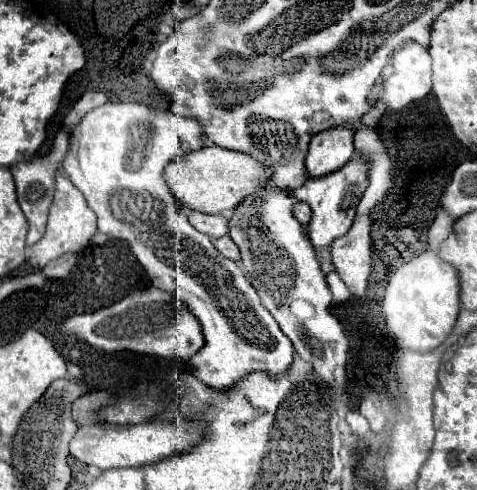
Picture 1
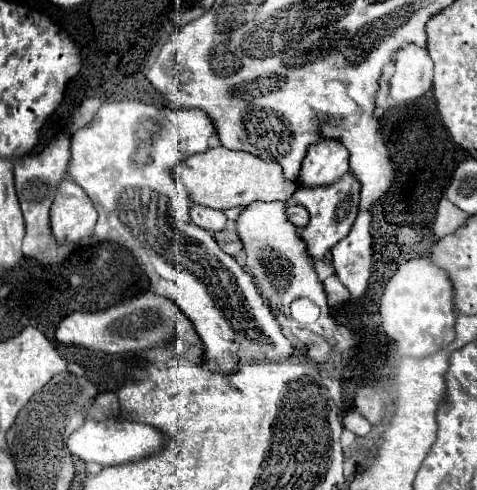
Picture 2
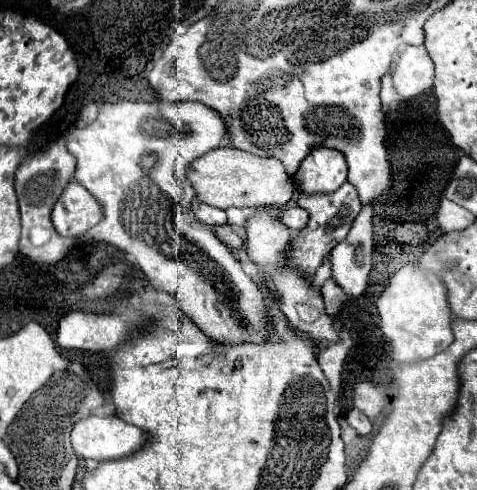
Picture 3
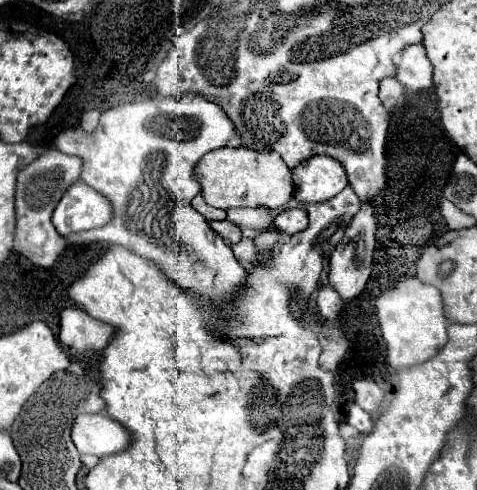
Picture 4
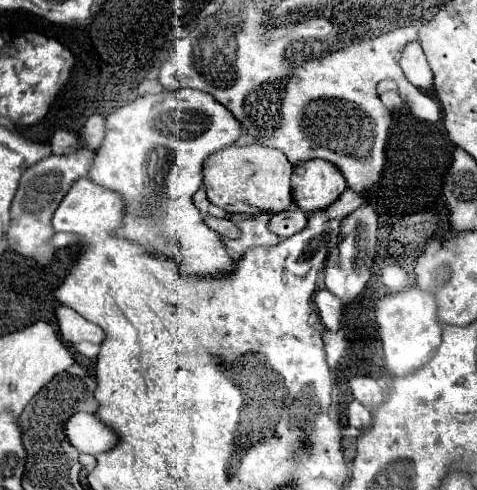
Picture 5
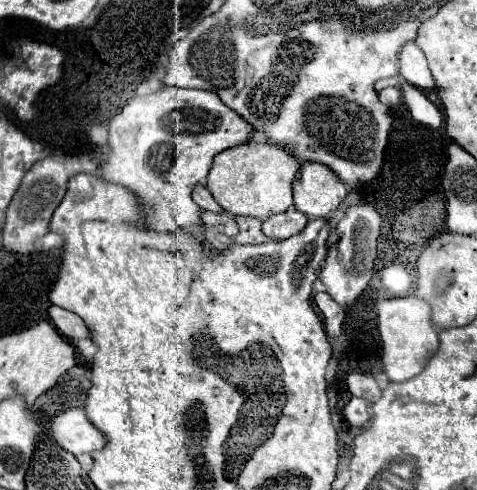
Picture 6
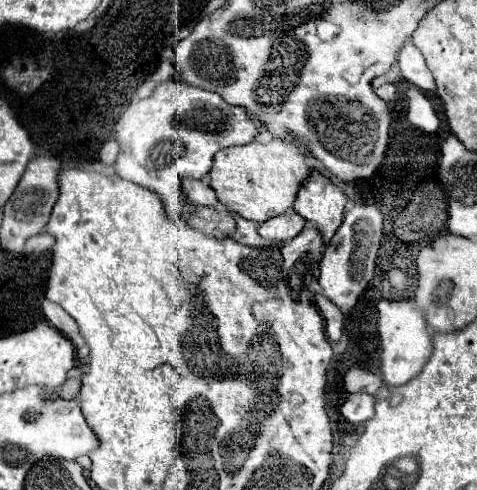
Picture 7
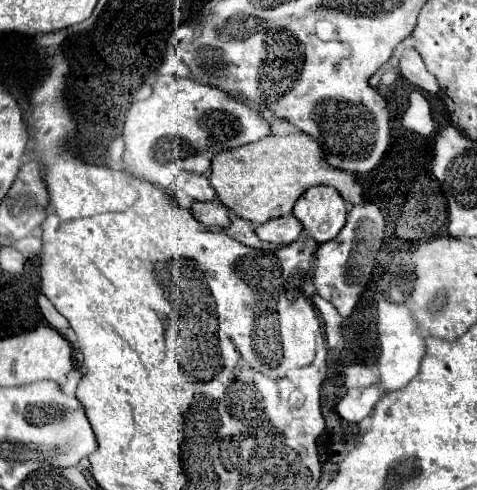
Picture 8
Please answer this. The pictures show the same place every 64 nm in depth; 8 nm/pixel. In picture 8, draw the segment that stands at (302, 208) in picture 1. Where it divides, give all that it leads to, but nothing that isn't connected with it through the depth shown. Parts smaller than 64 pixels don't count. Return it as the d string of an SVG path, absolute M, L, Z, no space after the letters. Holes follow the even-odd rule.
M290 214L290 216L274 218L274 220L268 220L266 224L260 224L256 228L256 234L264 242L274 242L274 244L284 246L284 244L294 242L296 236L302 234L302 224L300 220L296 220L294 214Z

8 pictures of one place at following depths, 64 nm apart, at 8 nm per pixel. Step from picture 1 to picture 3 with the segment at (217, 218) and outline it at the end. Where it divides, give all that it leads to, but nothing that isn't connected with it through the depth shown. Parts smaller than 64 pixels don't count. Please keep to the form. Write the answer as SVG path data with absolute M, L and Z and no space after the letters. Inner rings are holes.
M198 198L192 200L192 212L194 212L194 216L196 216L202 224L206 224L206 226L224 226L224 224L226 224L226 214L224 214L224 210L212 208L212 206L204 204L204 202L200 202Z

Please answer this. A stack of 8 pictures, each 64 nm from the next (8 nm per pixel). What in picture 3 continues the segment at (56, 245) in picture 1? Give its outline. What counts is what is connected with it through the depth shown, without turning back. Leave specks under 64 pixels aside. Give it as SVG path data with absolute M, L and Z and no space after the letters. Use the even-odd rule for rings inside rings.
M70 182L52 210L52 224L60 236L82 236L102 220L102 208L78 182Z

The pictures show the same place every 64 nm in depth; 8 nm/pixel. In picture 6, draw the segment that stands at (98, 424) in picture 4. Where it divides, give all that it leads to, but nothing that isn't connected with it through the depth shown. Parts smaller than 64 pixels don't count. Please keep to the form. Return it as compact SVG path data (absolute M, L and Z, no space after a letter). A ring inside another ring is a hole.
M68 408L66 412L56 414L56 418L46 424L46 430L52 432L50 436L72 454L90 454L104 448L106 444L106 436L96 426L92 426L80 408Z

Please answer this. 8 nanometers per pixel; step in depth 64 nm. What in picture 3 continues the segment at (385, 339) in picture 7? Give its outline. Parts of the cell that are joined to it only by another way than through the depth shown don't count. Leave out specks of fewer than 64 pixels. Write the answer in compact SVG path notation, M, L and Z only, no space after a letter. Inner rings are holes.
M408 264L392 274L376 306L380 314L380 330L386 338L390 338L392 358L396 362L420 362L432 358L446 350L454 340L452 312L442 280L430 272L424 272L416 264Z

